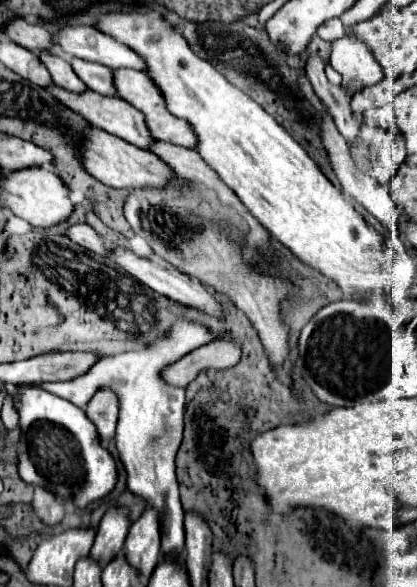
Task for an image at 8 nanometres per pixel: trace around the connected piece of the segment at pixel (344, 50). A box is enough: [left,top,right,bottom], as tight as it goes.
[330,36,384,96]

